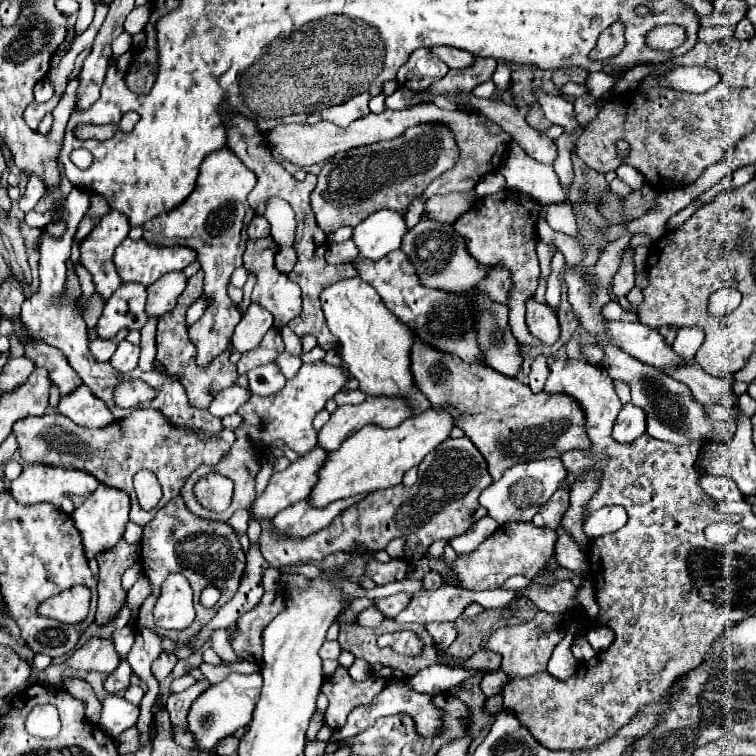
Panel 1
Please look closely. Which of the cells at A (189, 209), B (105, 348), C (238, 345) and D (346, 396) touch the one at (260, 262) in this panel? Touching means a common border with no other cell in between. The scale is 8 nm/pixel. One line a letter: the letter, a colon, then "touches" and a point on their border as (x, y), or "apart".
A: touches (244, 251)
B: apart
C: touches (265, 309)
D: apart

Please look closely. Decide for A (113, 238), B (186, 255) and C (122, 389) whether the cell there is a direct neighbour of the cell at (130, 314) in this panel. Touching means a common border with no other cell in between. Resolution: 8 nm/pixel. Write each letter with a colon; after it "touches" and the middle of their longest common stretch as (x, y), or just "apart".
A: touches (113, 292)
B: touches (135, 281)
C: apart

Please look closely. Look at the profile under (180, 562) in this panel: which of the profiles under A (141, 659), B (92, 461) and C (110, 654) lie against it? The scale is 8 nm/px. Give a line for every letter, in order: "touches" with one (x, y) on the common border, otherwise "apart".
A: touches (147, 629)
B: touches (151, 519)
C: apart

